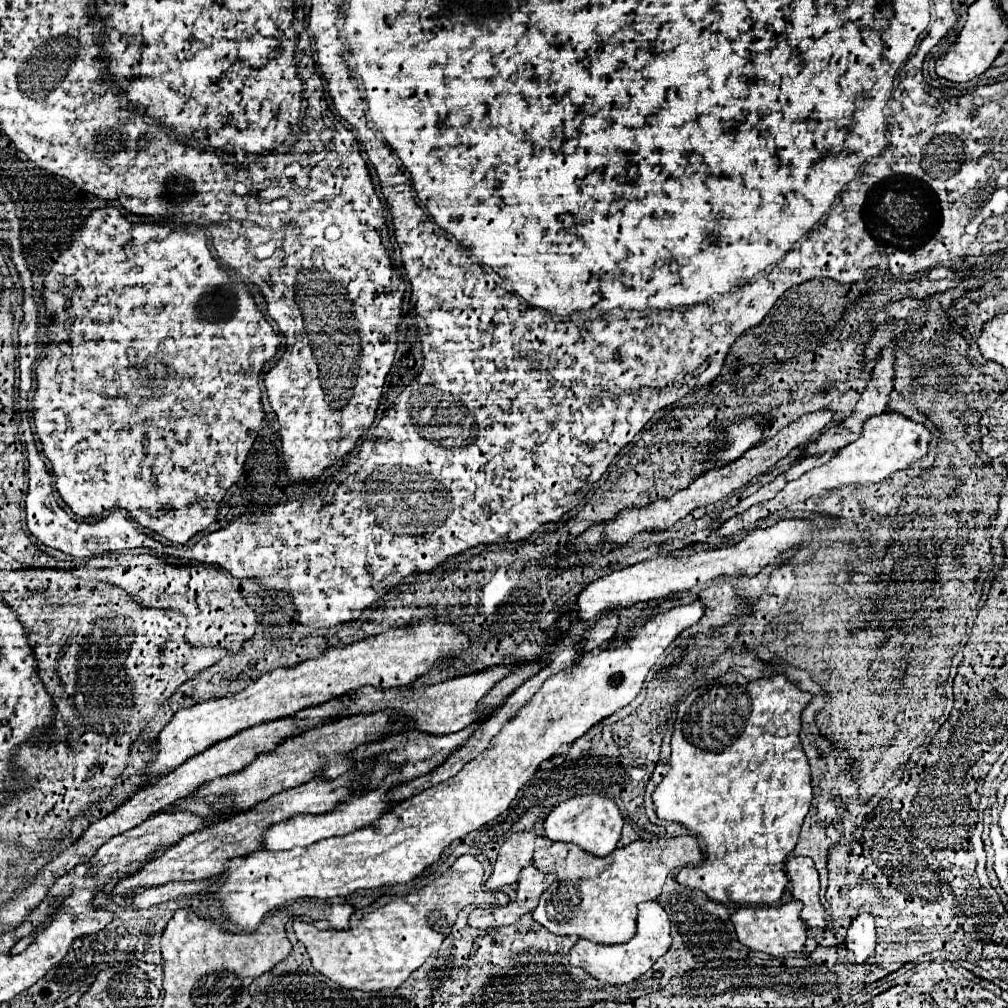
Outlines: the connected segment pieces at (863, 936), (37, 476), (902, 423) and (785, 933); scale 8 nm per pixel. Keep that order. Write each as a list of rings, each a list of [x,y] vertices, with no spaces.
[[[871,914],[857,916],[847,928],[843,944],[853,952],[853,962],[863,964],[875,950],[875,918]]]
[[[27,450],[27,460],[29,460],[29,492],[27,492],[27,528],[29,532],[45,546],[61,550],[65,554],[77,556],[77,558],[91,558],[91,556],[101,556],[105,552],[119,552],[119,550],[133,550],[133,548],[145,548],[143,544],[147,542],[147,534],[139,532],[137,524],[129,518],[127,512],[115,510],[109,518],[103,518],[95,524],[89,522],[77,522],[71,520],[67,512],[57,504],[51,492],[51,476],[47,472],[45,462],[41,460],[39,452]]]
[[[885,412],[885,414],[879,414],[879,416],[867,418],[865,424],[863,424],[861,436],[855,442],[847,444],[845,448],[837,450],[835,456],[829,462],[825,462],[819,468],[813,468],[813,470],[805,472],[799,480],[787,482],[785,488],[773,500],[755,504],[749,510],[745,510],[743,514],[737,514],[737,516],[729,518],[727,522],[723,522],[719,526],[717,532],[719,532],[719,536],[731,536],[737,530],[743,530],[745,526],[749,526],[749,524],[753,524],[753,522],[757,522],[761,518],[767,518],[769,514],[773,514],[777,510],[783,510],[783,508],[787,508],[791,504],[797,504],[797,502],[805,502],[807,498],[819,494],[821,490],[829,490],[829,488],[837,488],[837,486],[847,486],[847,484],[855,484],[855,482],[857,484],[881,482],[891,472],[903,470],[911,462],[923,458],[927,454],[929,440],[931,440],[931,432],[923,424],[917,424],[917,422],[909,420],[909,418],[901,418],[901,414]]]
[[[791,900],[779,906],[741,906],[731,914],[731,922],[735,926],[737,940],[749,950],[765,952],[771,956],[799,954],[803,952],[803,944],[807,940],[807,926],[799,918],[801,902]]]

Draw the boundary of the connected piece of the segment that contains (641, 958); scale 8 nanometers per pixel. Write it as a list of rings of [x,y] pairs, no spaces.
[[[645,902],[639,908],[639,924],[637,934],[625,942],[625,944],[597,944],[591,940],[577,940],[571,948],[571,964],[577,968],[583,968],[593,978],[597,978],[603,984],[629,984],[643,976],[671,946],[669,936],[669,916],[661,908],[659,902]]]

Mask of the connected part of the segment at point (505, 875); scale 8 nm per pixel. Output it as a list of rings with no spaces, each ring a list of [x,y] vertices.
[[[533,832],[511,834],[499,848],[499,856],[493,874],[487,880],[489,890],[499,890],[503,886],[517,884],[521,868],[533,864],[533,852],[537,847],[551,847],[553,842],[545,836],[535,836]]]

